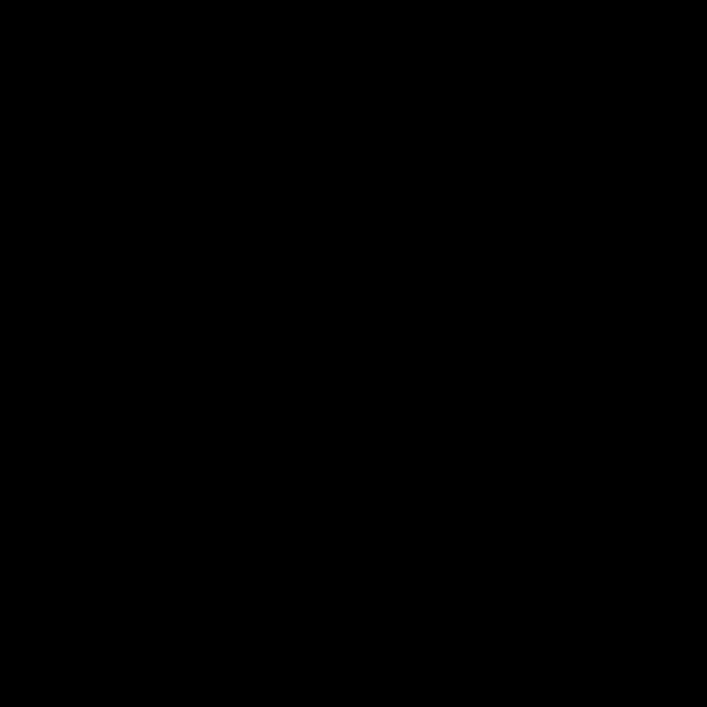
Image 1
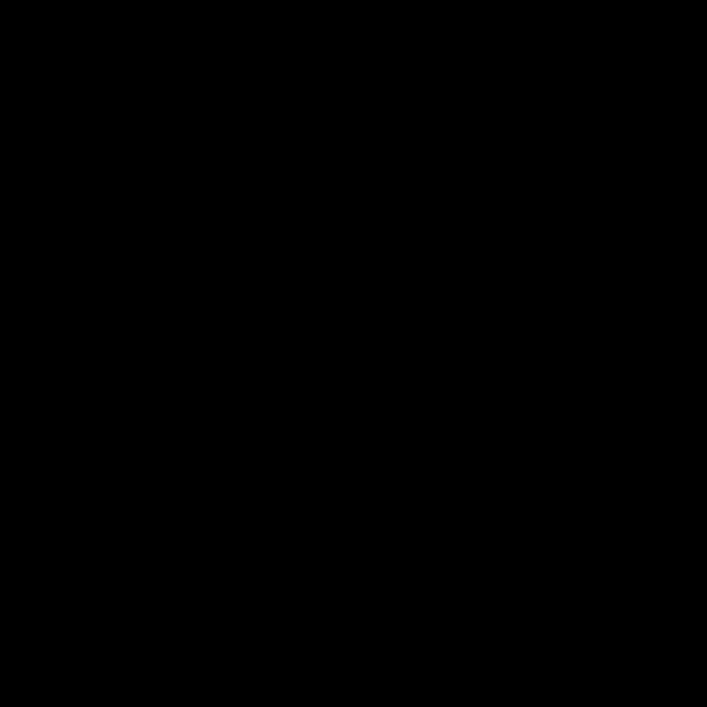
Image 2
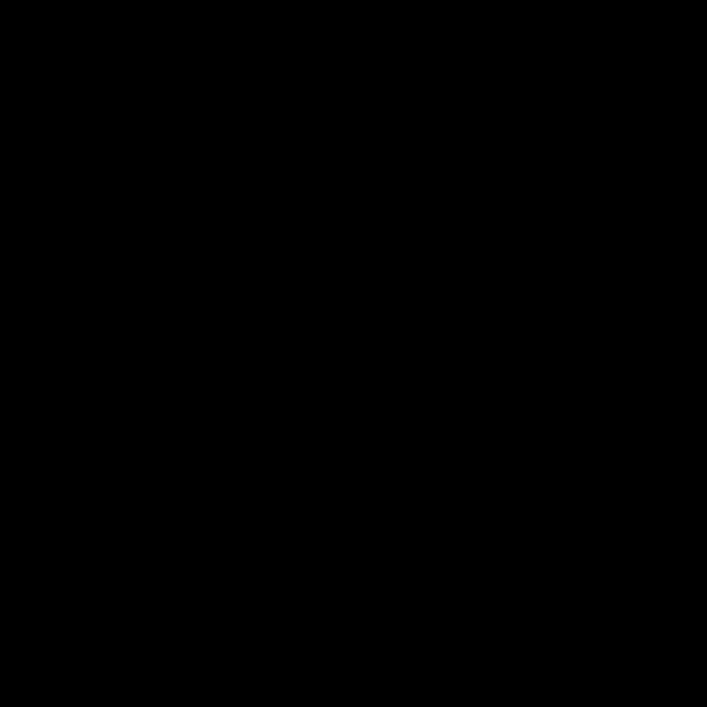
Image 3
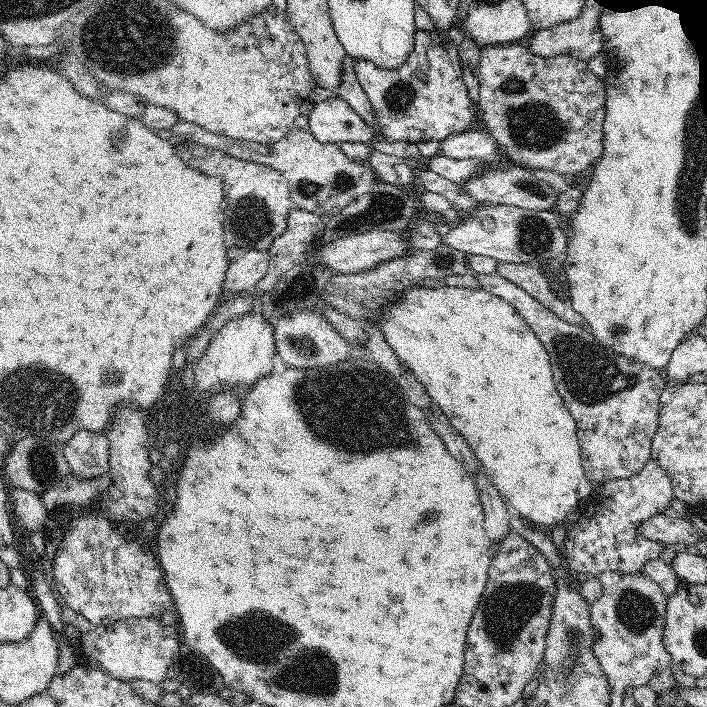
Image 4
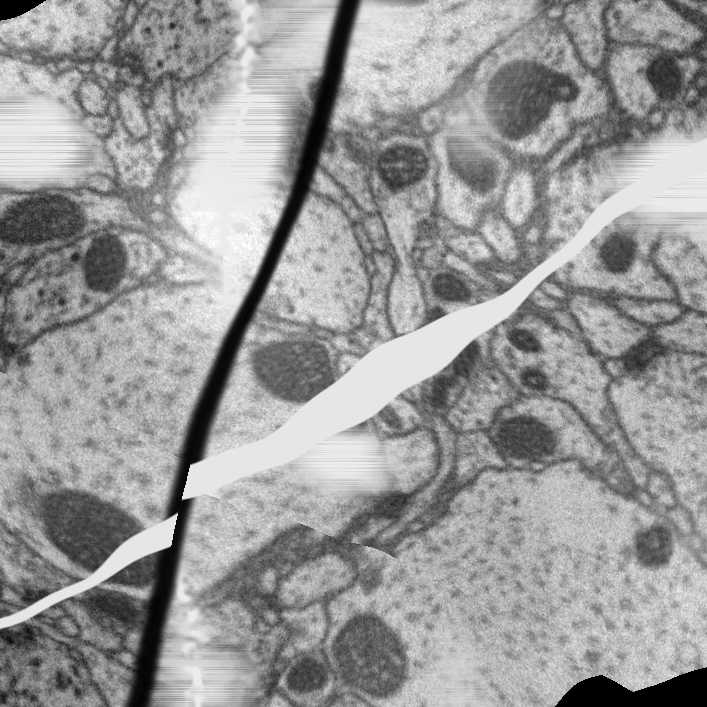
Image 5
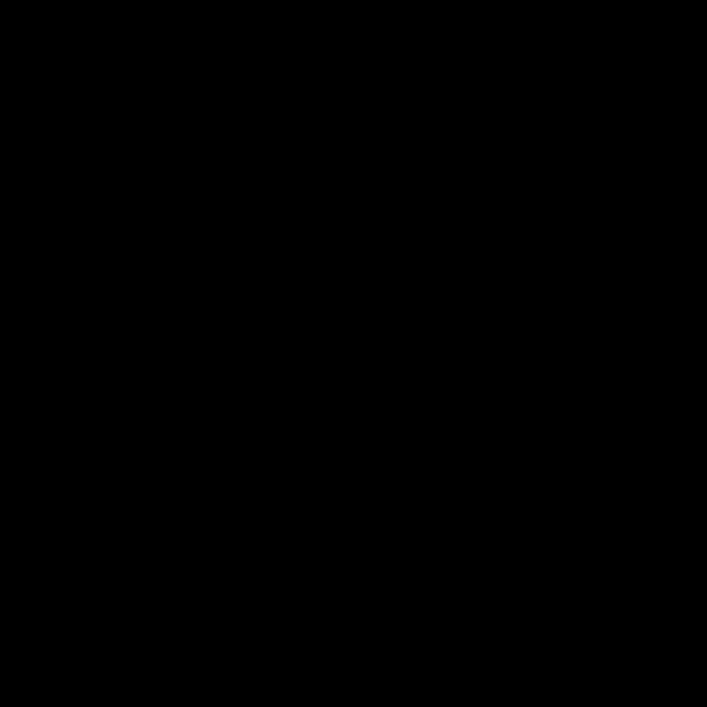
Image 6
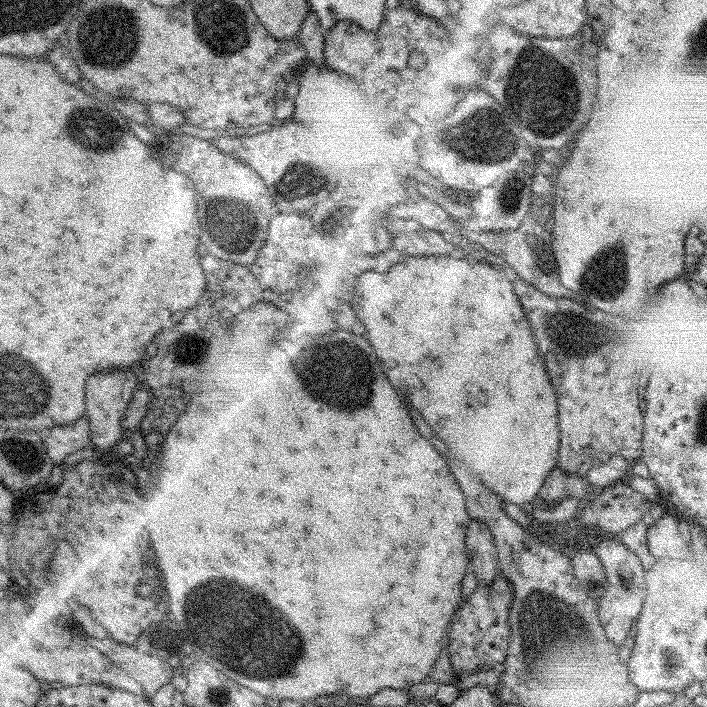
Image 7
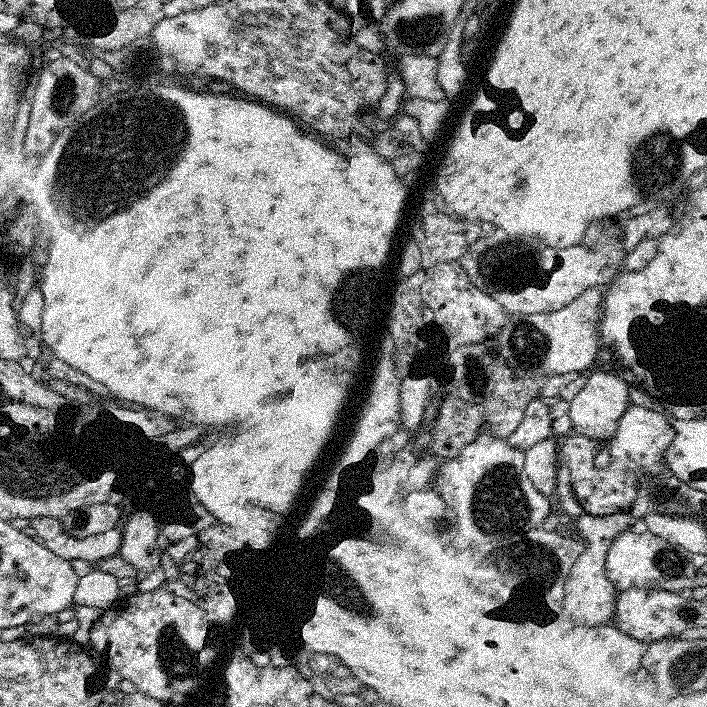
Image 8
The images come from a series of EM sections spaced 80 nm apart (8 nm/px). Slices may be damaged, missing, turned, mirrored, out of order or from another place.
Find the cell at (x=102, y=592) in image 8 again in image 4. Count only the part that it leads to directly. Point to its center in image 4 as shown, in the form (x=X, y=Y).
(x=696, y=570)

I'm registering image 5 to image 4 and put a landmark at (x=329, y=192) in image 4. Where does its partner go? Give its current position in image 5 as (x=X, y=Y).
(x=503, y=353)

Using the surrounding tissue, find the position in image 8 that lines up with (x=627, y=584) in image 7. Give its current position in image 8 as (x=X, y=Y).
(x=64, y=549)

